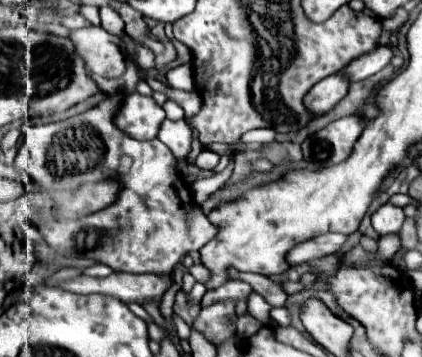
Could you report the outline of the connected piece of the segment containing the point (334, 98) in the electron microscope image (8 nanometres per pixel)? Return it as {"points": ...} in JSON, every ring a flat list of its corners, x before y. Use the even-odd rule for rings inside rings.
{"points":[[330,74,324,80,320,80,304,98,306,108,312,114,324,114,330,112,346,94,348,94,350,80,346,74]]}

